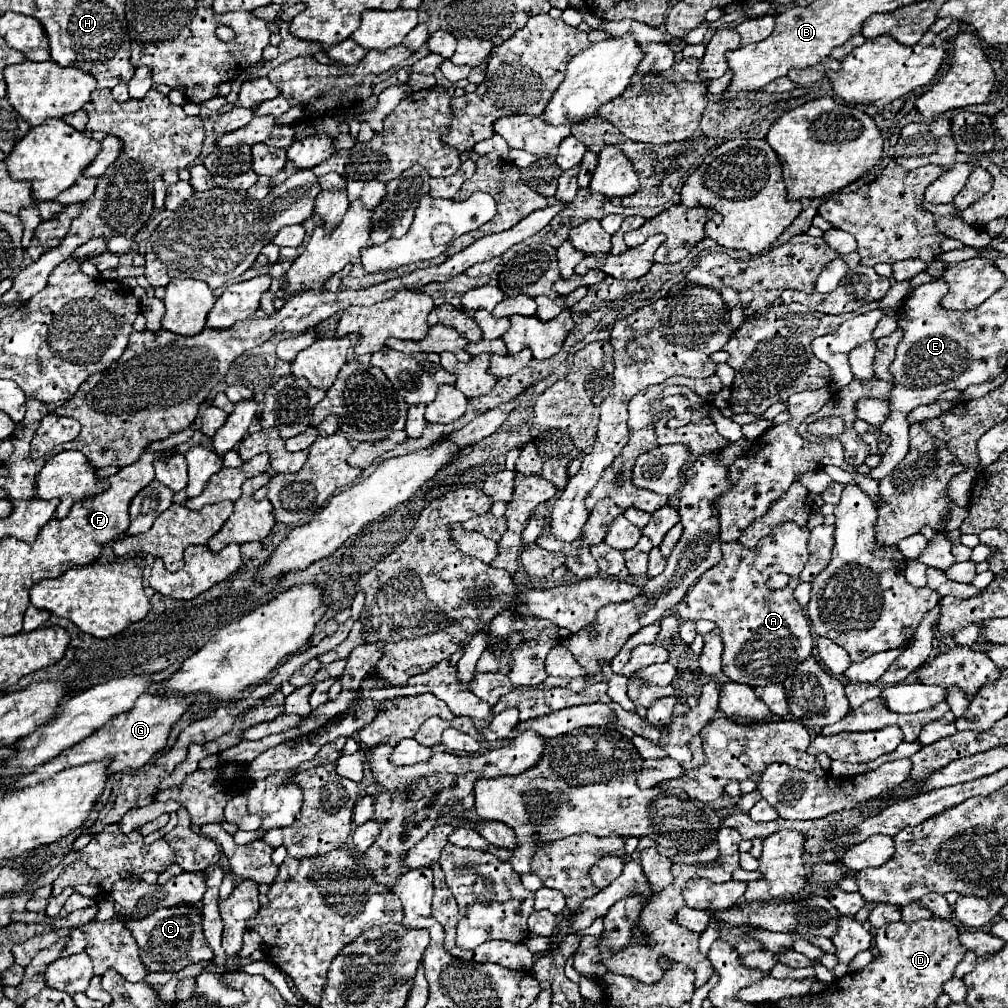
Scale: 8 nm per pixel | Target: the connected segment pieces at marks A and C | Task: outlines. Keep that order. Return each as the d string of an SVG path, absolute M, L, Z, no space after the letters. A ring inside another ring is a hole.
M783 523L755 549L747 549L739 541L723 543L723 559L705 571L677 605L683 621L703 617L721 629L723 675L731 681L751 687L783 683L811 655L813 639L809 635L809 623L793 597L793 589L799 585L799 573L809 559L807 545L809 529L797 527L797 523ZM775 573L791 577L787 587L773 591L765 585Z
M177 905L169 909L157 909L141 919L123 919L123 925L131 931L139 945L141 963L149 973L181 971L189 963L213 959L213 949L207 945L201 929L201 913L195 905Z

